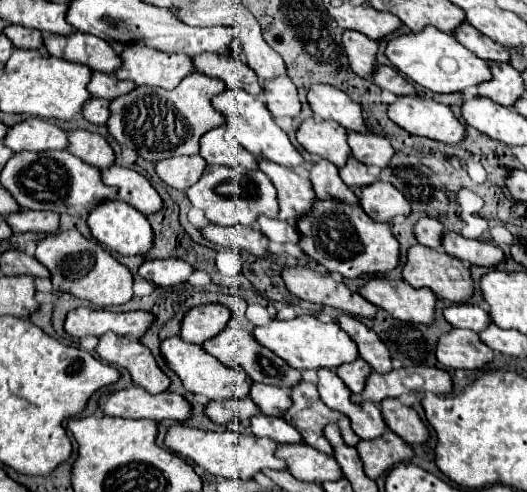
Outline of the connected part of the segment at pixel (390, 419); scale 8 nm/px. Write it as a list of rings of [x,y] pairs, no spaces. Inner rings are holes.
[[[385,399],[381,403],[381,411],[387,427],[409,445],[425,443],[429,439],[429,429],[413,407],[403,405],[399,399]]]

